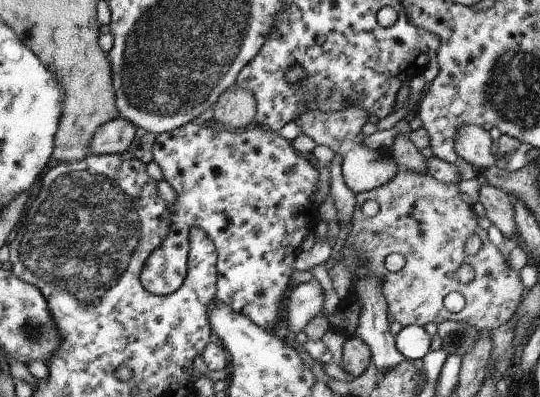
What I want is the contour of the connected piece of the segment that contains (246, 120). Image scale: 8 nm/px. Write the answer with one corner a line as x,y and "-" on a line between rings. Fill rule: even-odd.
234,87
218,99
213,118
226,129
242,129
246,125
252,125
254,115
257,115
257,100
253,92

